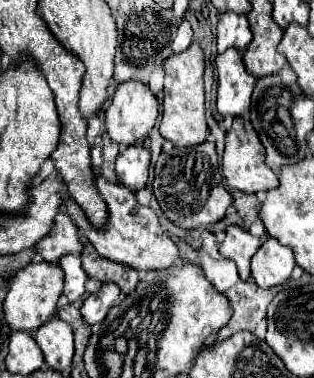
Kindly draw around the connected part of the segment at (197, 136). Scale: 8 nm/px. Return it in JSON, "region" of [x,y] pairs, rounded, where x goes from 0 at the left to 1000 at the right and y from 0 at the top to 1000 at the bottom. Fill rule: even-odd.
{"region":[[[615,111],[576,143],[538,148],[525,159],[525,228],[519,228],[519,307],[506,349],[519,365],[545,370],[564,392],[627,386],[659,365],[659,317],[653,317],[653,249],[646,249],[646,132]]]}

